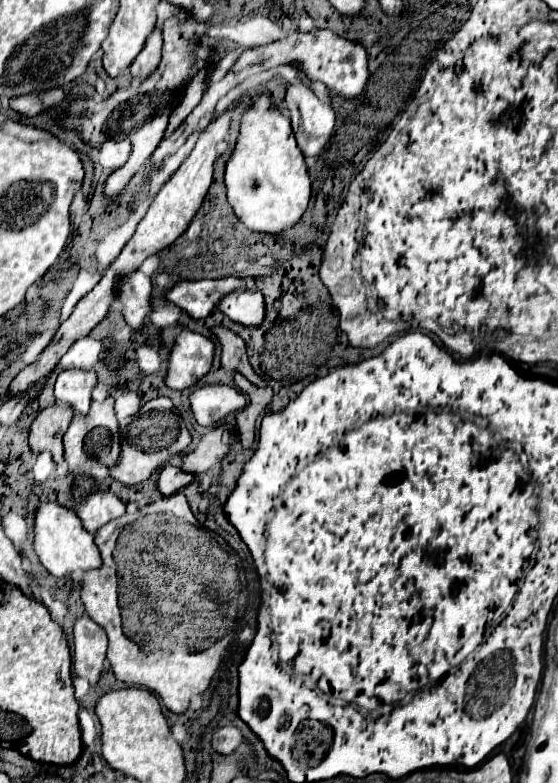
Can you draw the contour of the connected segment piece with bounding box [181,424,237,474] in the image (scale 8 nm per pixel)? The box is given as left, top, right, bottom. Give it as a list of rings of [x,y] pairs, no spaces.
[[[217,424],[209,434],[205,434],[201,438],[201,442],[195,446],[195,450],[183,458],[181,470],[187,470],[189,474],[201,474],[201,472],[209,470],[213,464],[217,464],[229,452],[229,446],[235,438],[237,438],[235,432]]]

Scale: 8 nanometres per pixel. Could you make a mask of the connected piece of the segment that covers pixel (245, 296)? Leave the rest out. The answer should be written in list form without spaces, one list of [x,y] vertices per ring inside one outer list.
[[[235,290],[219,300],[217,310],[243,326],[259,326],[265,318],[263,294],[249,290]]]

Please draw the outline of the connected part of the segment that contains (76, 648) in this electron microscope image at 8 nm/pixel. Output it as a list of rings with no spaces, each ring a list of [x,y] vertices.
[[[77,618],[73,626],[73,670],[95,684],[105,666],[105,650],[105,632],[91,618]]]

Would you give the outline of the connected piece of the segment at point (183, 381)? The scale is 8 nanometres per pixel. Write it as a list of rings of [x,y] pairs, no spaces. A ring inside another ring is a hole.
[[[181,330],[169,350],[169,364],[163,376],[165,384],[173,390],[191,388],[201,376],[211,370],[215,344],[191,330]]]

